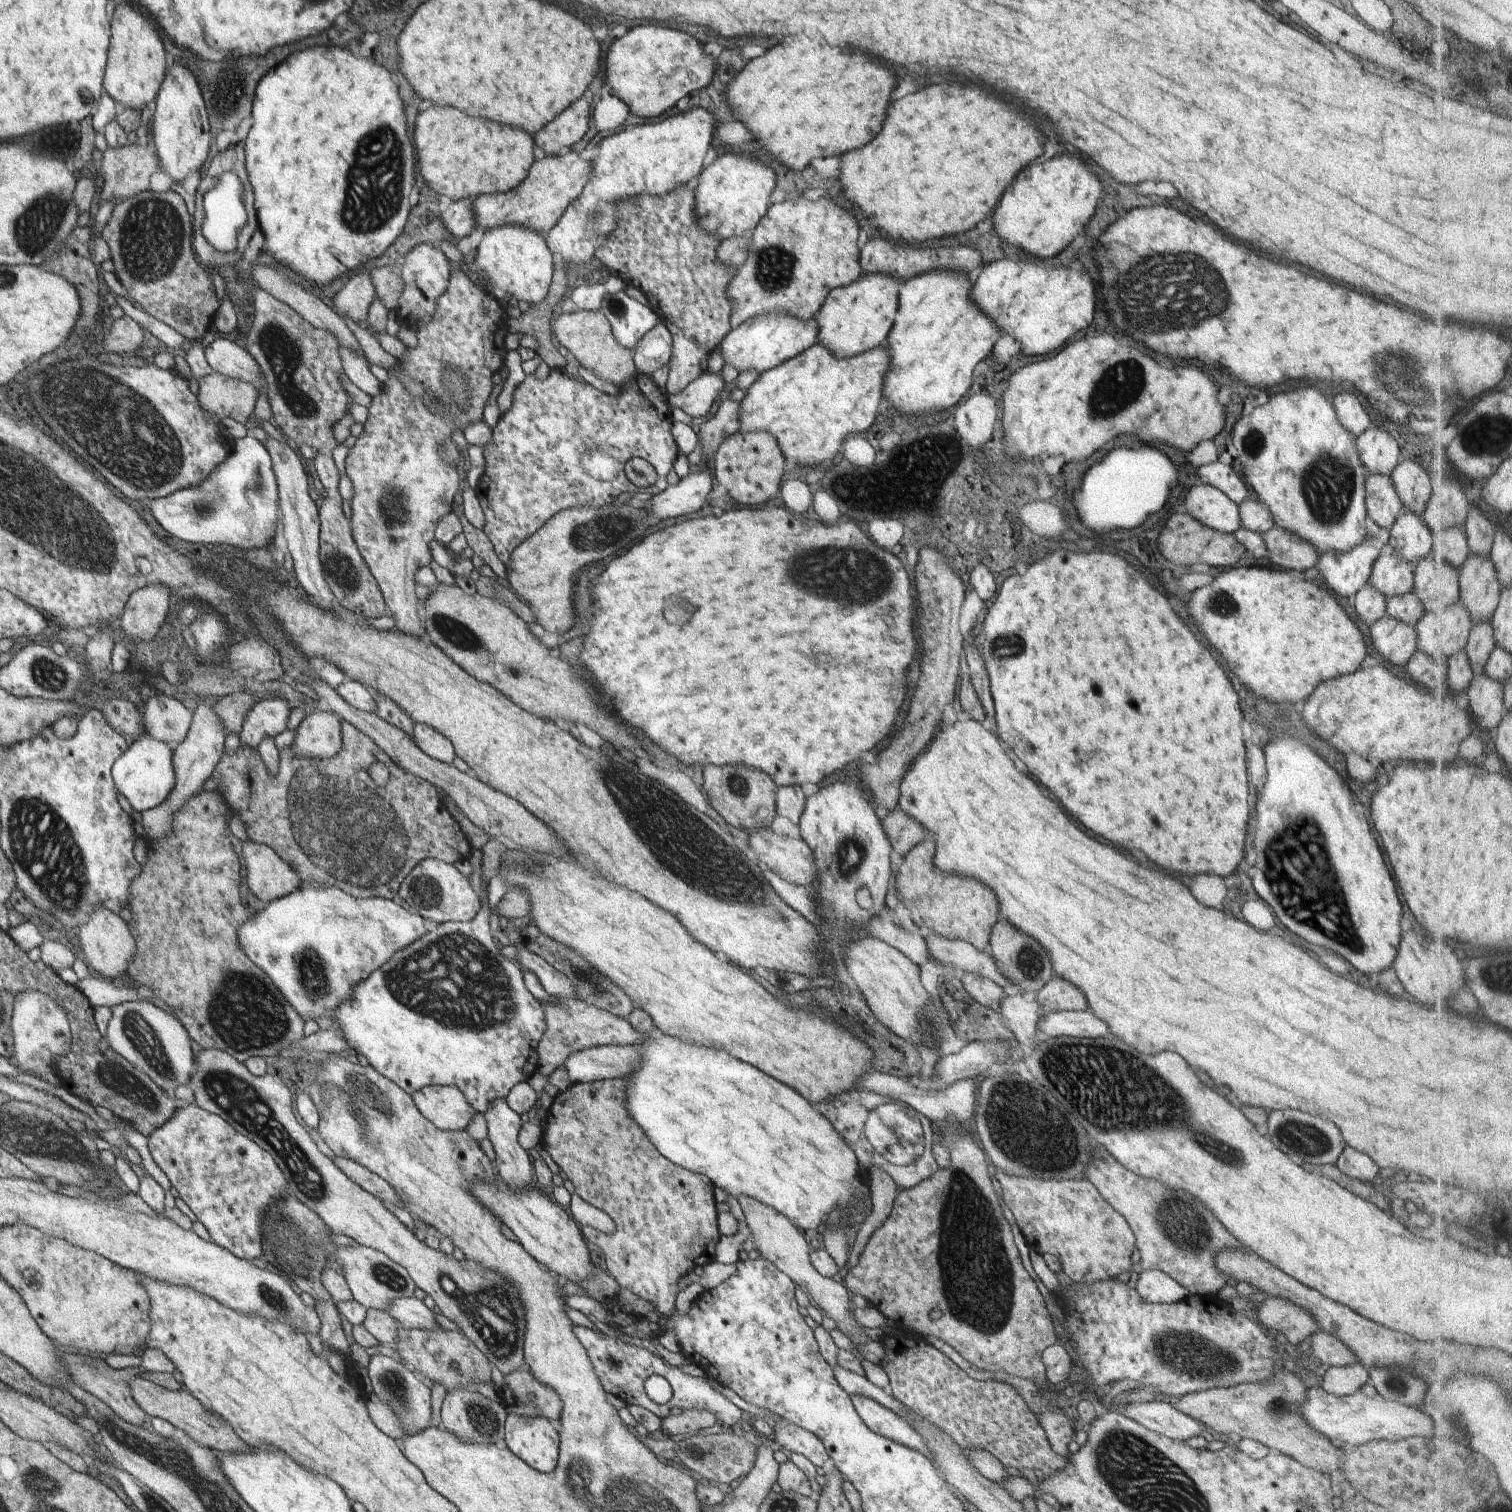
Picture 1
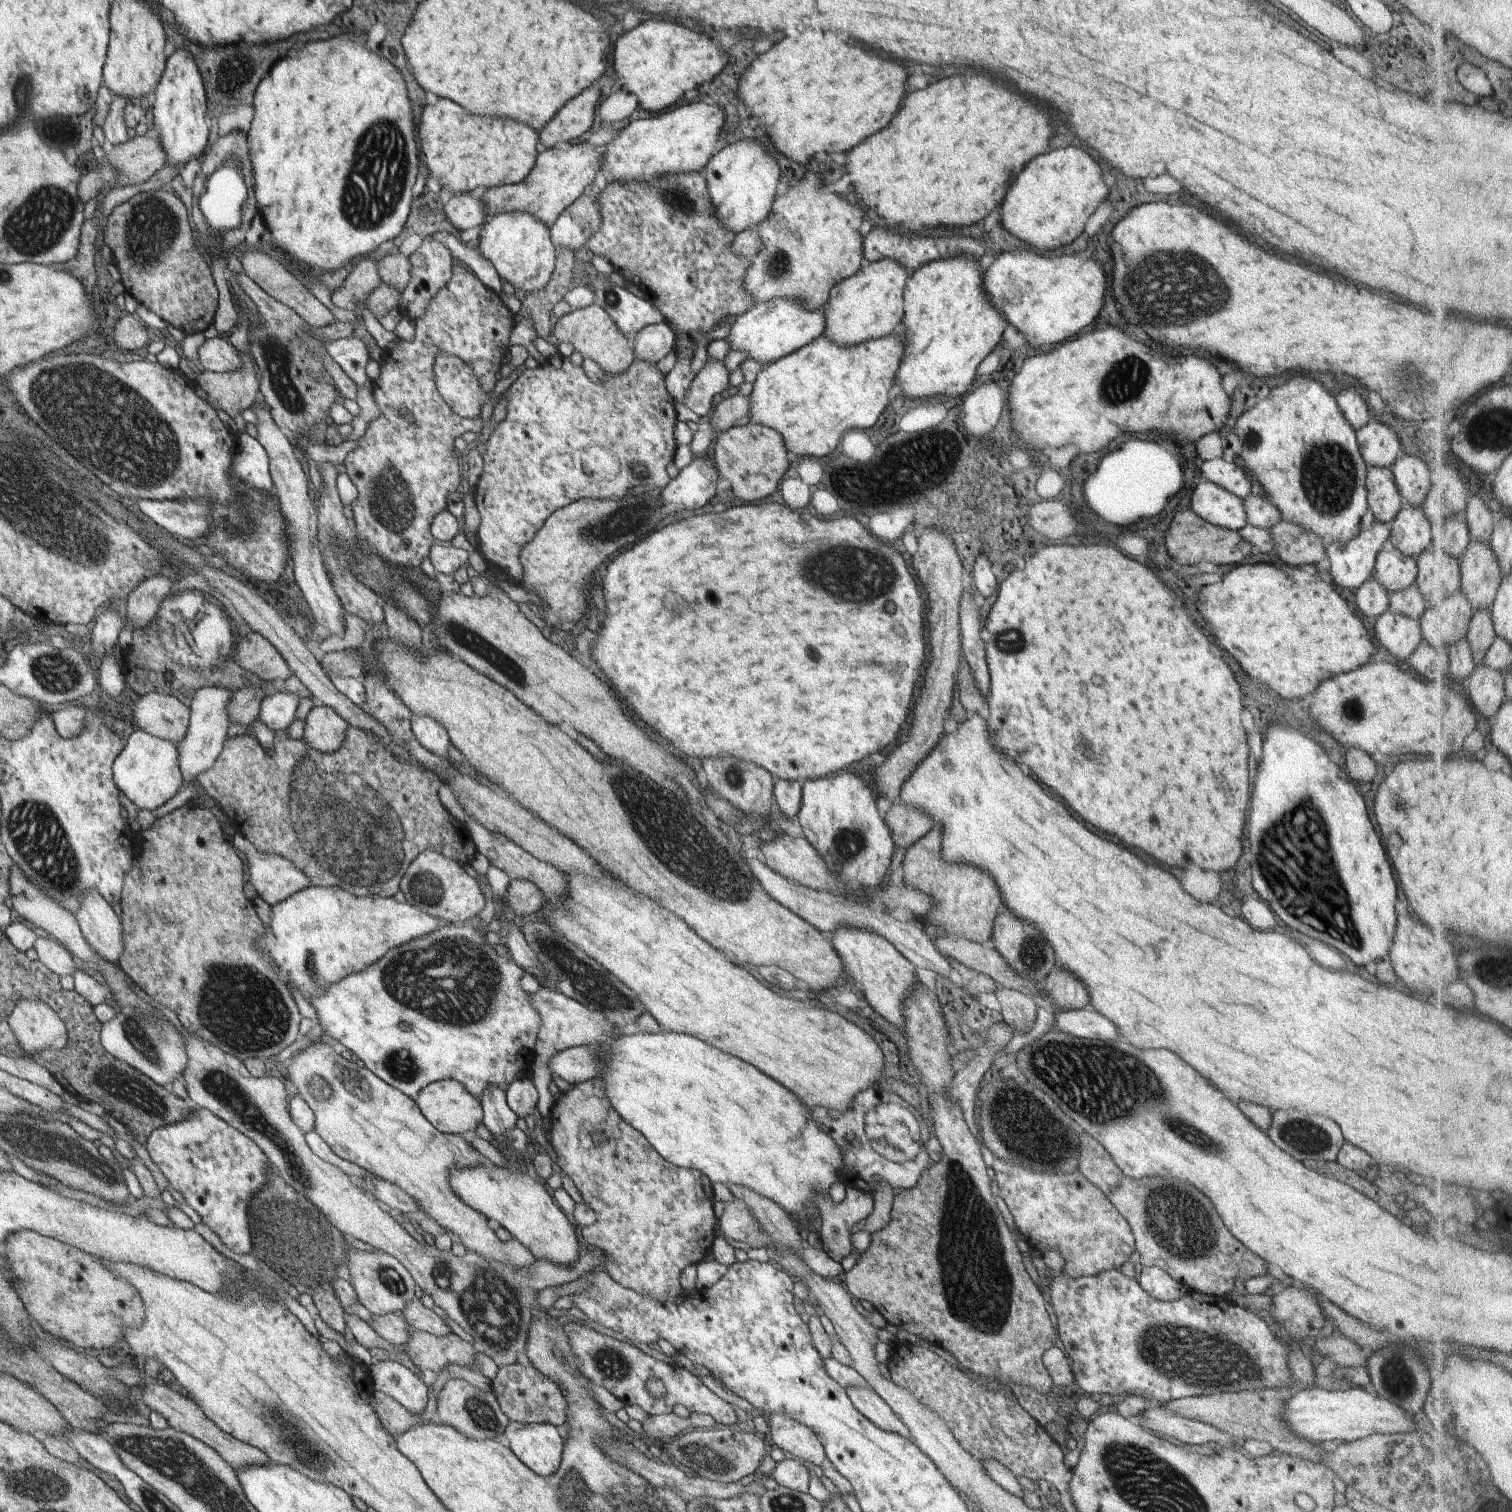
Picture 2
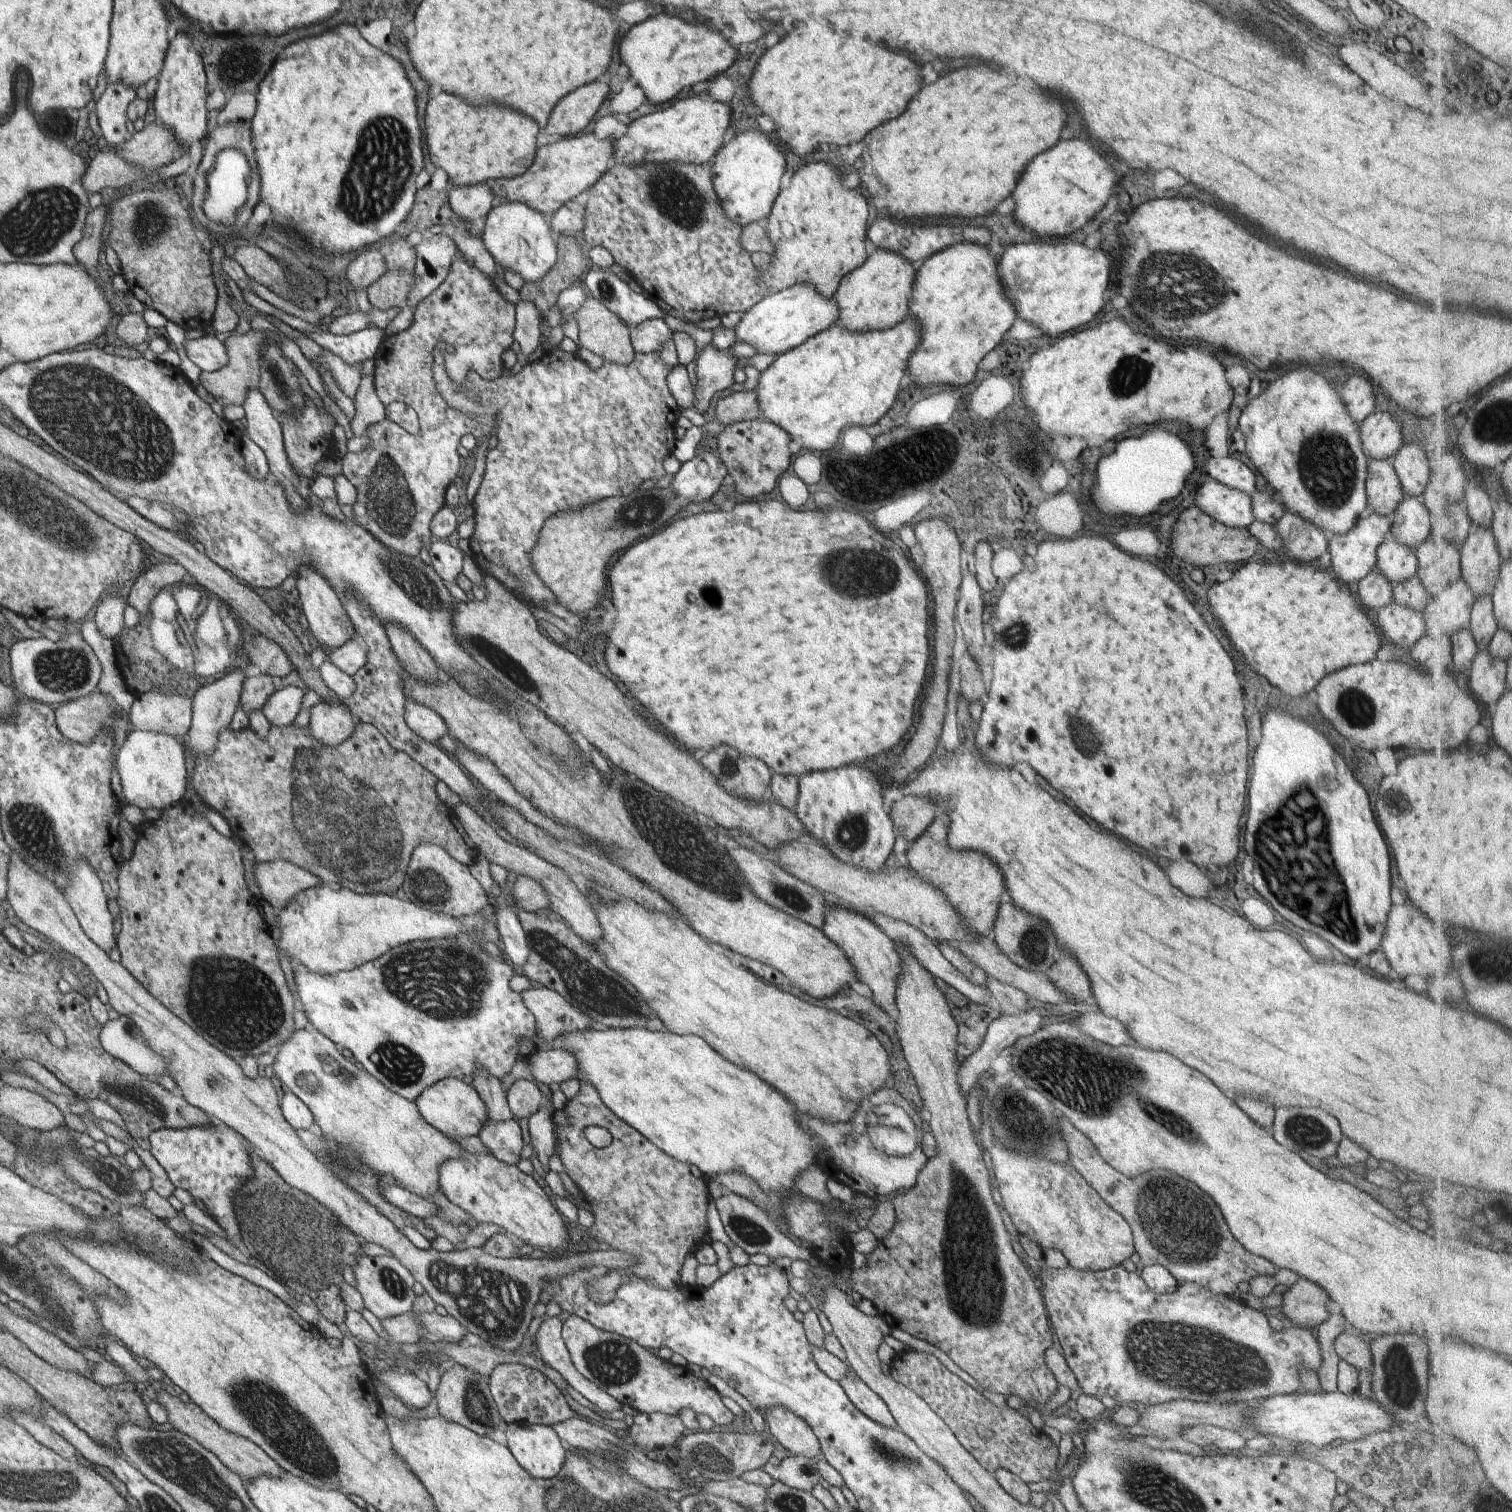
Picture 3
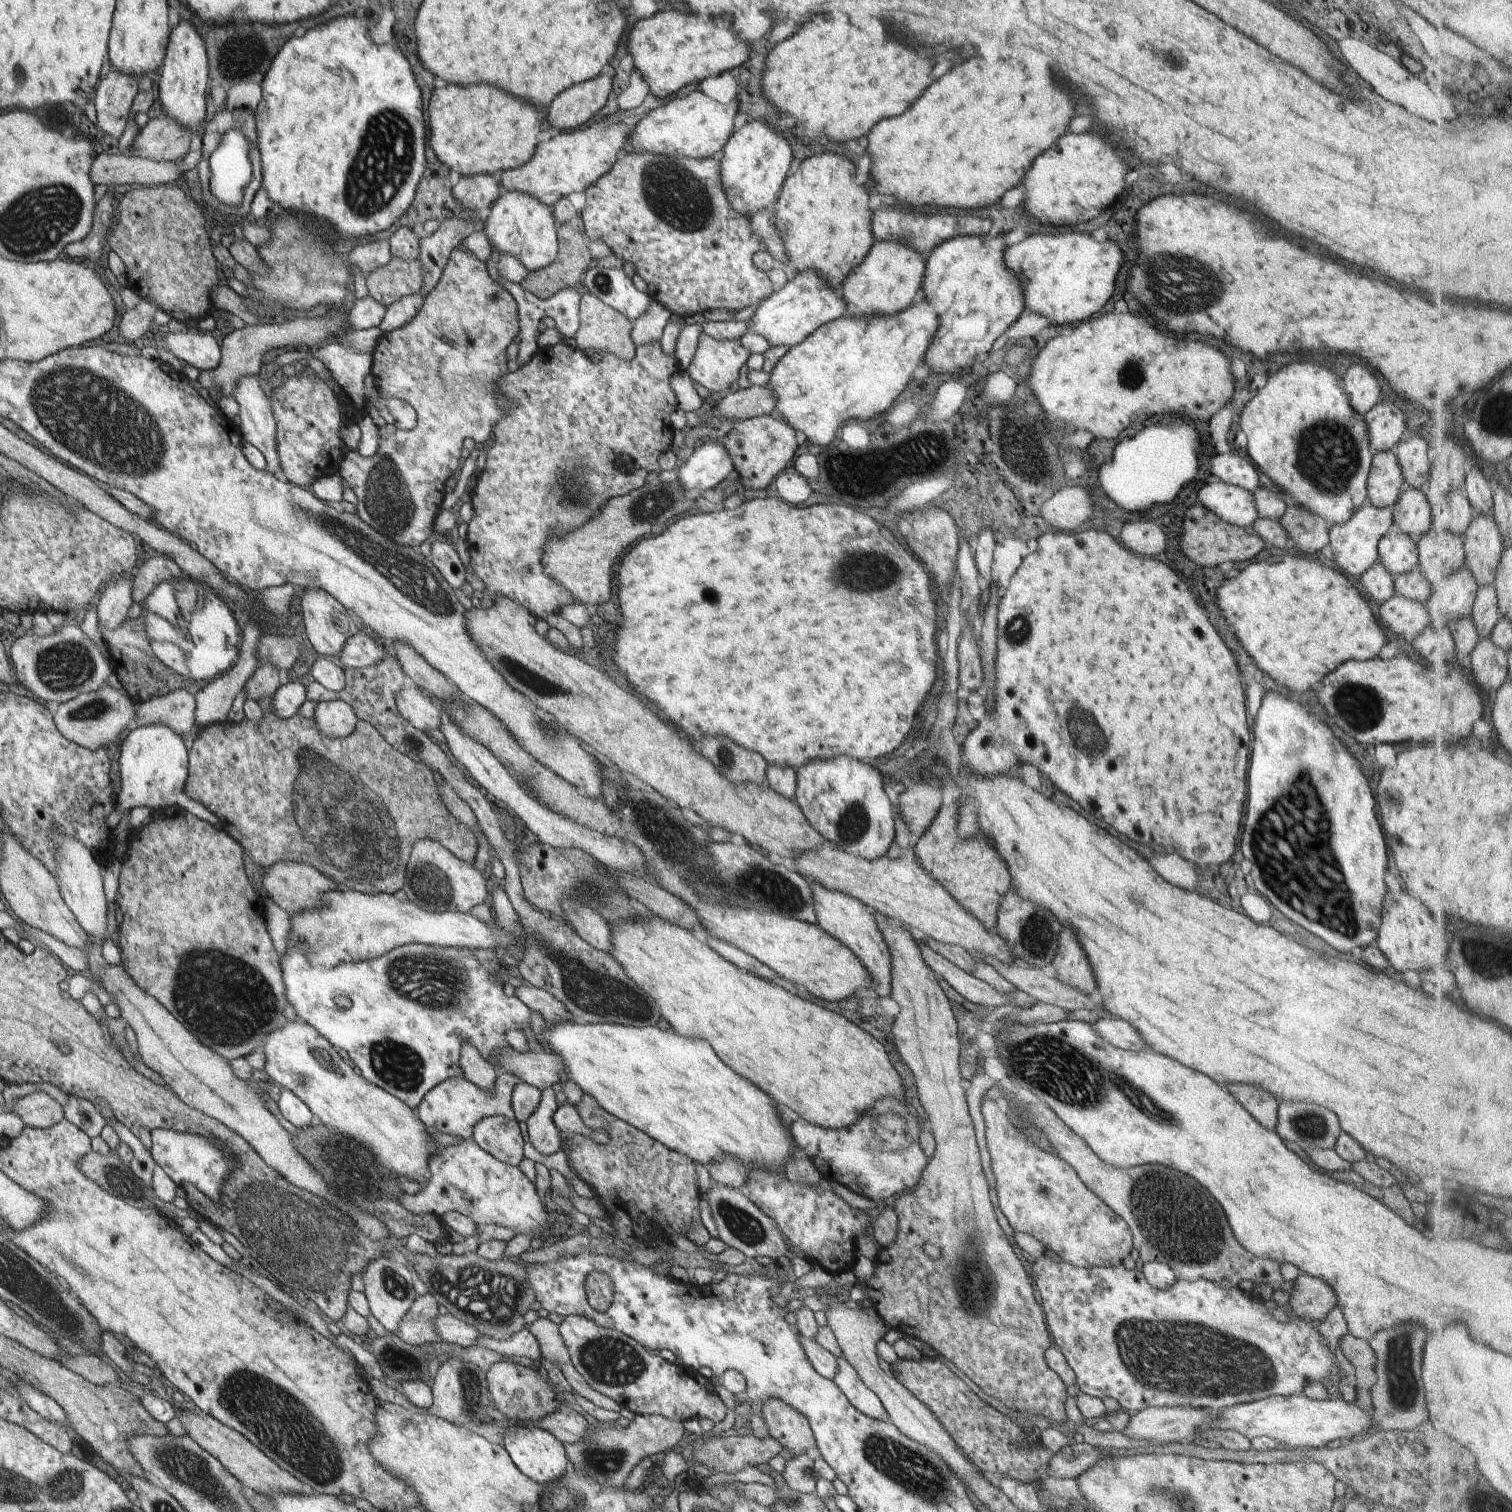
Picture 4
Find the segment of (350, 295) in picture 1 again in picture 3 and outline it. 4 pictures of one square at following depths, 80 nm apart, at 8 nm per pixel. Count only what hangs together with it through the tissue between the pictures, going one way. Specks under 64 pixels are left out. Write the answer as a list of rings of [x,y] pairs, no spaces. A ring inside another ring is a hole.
[[[378,250],[360,252],[356,259],[349,264],[344,282],[353,291],[367,290],[371,284],[385,274],[385,254]]]

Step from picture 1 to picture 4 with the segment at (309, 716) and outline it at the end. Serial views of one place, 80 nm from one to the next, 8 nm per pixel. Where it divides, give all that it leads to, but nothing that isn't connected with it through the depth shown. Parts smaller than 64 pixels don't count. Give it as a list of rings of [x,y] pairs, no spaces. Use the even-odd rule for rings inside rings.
[[[344,701],[316,703],[313,716],[318,730],[328,739],[343,739],[355,732],[359,718],[354,708]]]

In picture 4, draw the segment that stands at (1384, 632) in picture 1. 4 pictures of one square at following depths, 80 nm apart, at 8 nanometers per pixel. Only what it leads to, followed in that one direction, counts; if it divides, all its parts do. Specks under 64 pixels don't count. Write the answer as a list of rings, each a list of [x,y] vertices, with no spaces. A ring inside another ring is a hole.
[[[1394,595],[1379,608],[1380,620],[1386,628],[1398,634],[1404,649],[1429,626],[1429,612],[1423,603]]]

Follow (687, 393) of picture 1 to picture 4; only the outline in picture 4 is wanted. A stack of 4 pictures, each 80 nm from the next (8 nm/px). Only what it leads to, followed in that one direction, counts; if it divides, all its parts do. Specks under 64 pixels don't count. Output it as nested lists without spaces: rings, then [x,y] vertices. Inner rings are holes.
[[[702,332],[686,372],[708,392],[728,390],[739,378],[739,370],[751,353],[740,345],[740,338],[718,342]]]

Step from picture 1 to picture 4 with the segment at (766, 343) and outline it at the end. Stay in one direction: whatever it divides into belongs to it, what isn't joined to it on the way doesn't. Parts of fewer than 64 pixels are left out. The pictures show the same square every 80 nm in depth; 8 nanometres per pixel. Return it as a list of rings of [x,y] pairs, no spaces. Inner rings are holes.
[[[813,270],[801,271],[792,281],[788,281],[781,288],[775,288],[773,293],[754,309],[752,317],[747,321],[747,330],[766,338],[770,346],[792,348],[822,325],[844,316],[846,309],[840,290],[829,287]]]

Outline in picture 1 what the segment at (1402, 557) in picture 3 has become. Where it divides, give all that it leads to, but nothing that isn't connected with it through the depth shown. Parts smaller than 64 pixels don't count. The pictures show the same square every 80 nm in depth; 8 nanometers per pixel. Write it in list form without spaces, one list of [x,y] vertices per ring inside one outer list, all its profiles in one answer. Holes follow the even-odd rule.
[[[1389,550],[1382,552],[1374,562],[1368,584],[1386,599],[1410,593],[1413,590],[1415,566],[1400,560]]]

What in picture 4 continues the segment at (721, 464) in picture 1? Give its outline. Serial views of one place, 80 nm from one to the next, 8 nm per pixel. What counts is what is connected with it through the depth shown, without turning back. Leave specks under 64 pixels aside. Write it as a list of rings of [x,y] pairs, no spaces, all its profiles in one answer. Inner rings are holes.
[[[775,413],[735,421],[726,433],[725,437],[719,440],[720,444],[732,459],[738,479],[735,486],[744,486],[750,490],[762,490],[768,488],[770,482],[780,472],[785,470],[788,462],[794,458],[798,444],[796,431],[786,421]]]

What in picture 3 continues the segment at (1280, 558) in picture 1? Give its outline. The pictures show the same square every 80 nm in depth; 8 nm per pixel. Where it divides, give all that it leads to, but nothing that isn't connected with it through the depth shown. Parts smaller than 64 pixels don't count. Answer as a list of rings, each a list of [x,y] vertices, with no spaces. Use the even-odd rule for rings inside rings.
[[[1286,512],[1275,524],[1275,529],[1283,540],[1284,548],[1280,557],[1316,564],[1318,558],[1328,550],[1329,535],[1292,513]]]

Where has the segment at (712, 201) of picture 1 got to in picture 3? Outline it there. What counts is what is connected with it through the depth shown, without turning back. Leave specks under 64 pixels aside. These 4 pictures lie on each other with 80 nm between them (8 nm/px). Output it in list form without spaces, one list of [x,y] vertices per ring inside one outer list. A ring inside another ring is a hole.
[[[750,130],[749,132],[737,133],[726,146],[720,147],[718,152],[713,157],[711,166],[712,184],[714,192],[716,192],[720,206],[726,213],[726,216],[735,223],[738,223],[742,228],[750,223],[761,223],[769,215],[774,199],[780,192],[780,178],[785,171],[784,153],[780,148],[770,142],[762,131]]]

